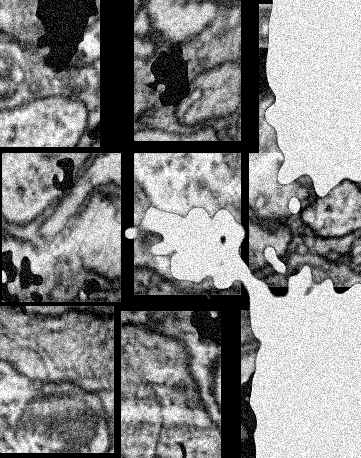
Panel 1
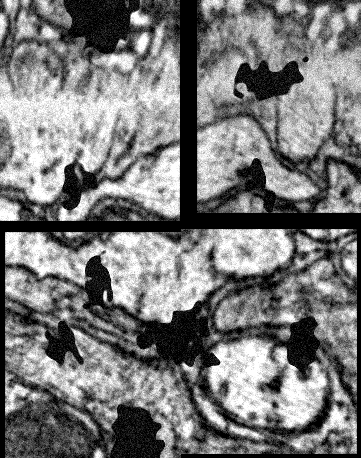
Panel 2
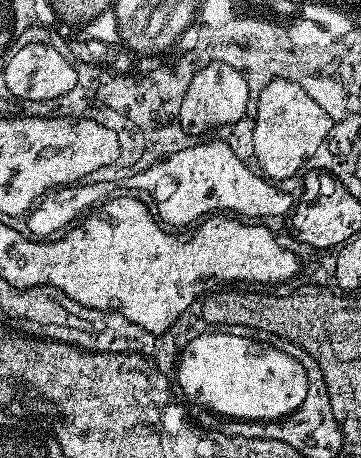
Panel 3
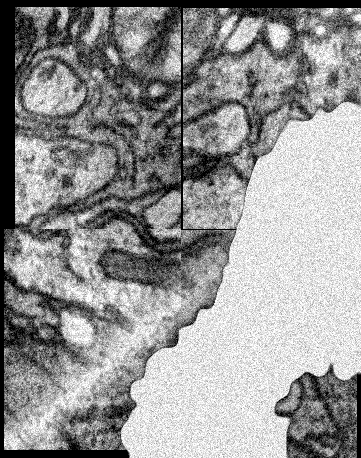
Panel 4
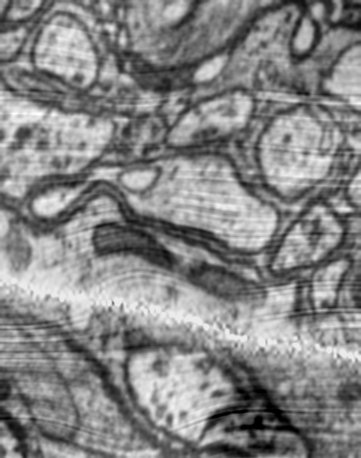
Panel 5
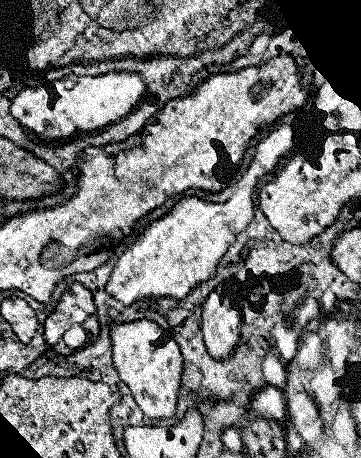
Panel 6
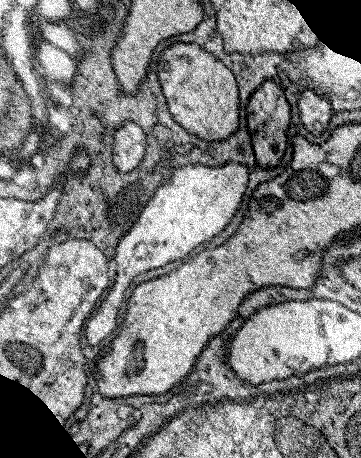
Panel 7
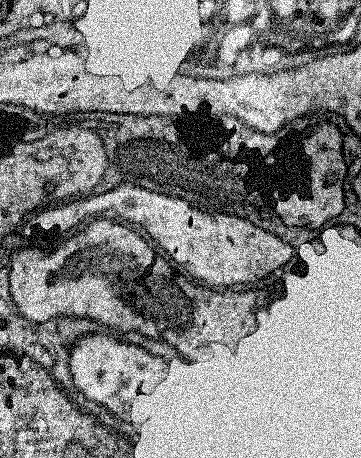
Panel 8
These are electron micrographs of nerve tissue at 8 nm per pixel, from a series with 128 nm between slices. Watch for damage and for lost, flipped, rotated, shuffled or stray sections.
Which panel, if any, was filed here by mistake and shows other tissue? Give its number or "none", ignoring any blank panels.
none

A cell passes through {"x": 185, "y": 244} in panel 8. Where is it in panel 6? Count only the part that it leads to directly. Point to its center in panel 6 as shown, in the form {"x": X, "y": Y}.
{"x": 184, "y": 249}

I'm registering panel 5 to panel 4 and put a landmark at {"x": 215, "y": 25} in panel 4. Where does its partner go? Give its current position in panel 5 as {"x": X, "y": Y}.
{"x": 248, "y": 0}

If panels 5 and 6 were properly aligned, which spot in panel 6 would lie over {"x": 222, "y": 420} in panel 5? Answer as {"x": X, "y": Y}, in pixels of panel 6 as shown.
{"x": 0, "y": 134}

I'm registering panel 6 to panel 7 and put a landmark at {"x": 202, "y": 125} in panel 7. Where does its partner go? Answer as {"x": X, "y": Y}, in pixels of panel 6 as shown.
{"x": 144, "y": 327}

